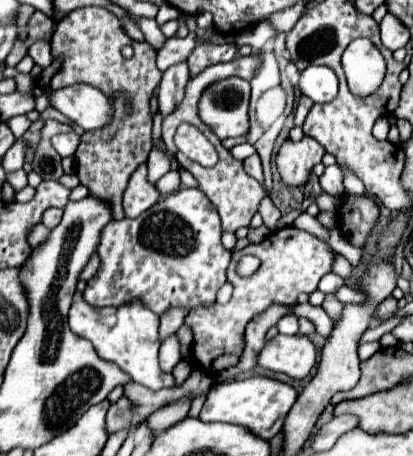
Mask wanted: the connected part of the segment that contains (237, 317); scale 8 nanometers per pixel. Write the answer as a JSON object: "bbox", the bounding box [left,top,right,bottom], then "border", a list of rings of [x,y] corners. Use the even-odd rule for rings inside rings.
{"bbox":[185,226,333,374],"border":[[[287,226],[267,236],[261,244],[235,250],[227,280],[233,284],[233,296],[227,304],[213,304],[211,308],[195,308],[187,314],[185,324],[193,330],[193,358],[199,368],[211,374],[219,374],[231,366],[237,366],[245,348],[245,326],[257,314],[263,314],[273,304],[295,304],[301,292],[315,292],[323,274],[331,272],[333,250],[317,236],[303,232],[295,226]],[[243,256],[257,256],[261,266],[255,274],[243,278],[237,274],[237,264]]]}

